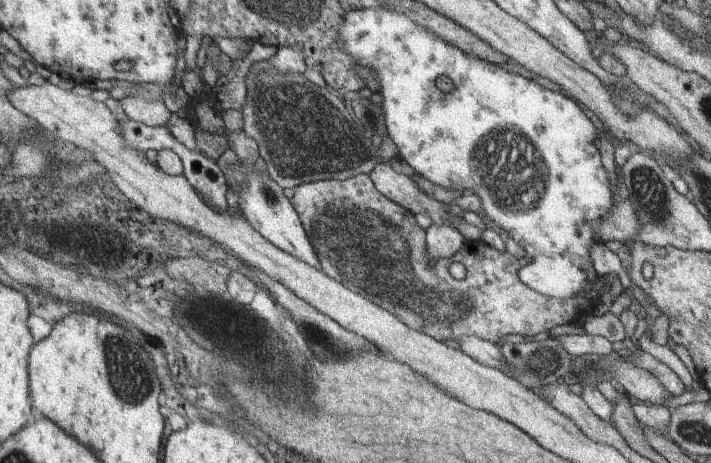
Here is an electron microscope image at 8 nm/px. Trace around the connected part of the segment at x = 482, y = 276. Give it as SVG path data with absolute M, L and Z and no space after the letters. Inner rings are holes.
M362 173L344 180L328 179L305 183L304 185L297 186L294 196L291 198L291 202L293 203L296 213L303 224L304 231L308 236L308 240L310 240L310 244L313 244L316 247L318 252L317 257L321 260L322 271L336 280L336 282L340 282L344 287L352 290L354 293L359 293L367 300L370 300L371 302L374 302L374 304L380 306L382 309L385 309L393 315L401 318L409 328L414 329L415 331L422 331L422 333L429 335L436 341L440 341L442 343L448 341L451 338L451 327L449 322L462 322L463 318L478 318L478 330L488 330L488 340L486 341L490 341L491 343L493 334L496 334L496 342L499 342L500 338L511 334L519 334L525 337L536 336L536 334L540 334L540 332L548 333L548 330L550 330L550 328L554 328L555 326L574 322L574 320L577 318L577 314L582 314L582 312L584 312L583 307L588 304L586 298L588 298L590 291L587 291L586 295L578 295L577 297L562 300L554 297L547 297L546 295L540 293L539 289L528 287L518 278L518 270L526 266L528 262L531 261L531 258L522 258L522 260L517 260L517 258L508 251L501 254L497 249L487 245L482 240L468 241L464 239L462 242L460 262L466 266L465 268L468 270L468 278L464 278L459 281L458 278L454 278L454 274L450 274L450 271L448 271L448 267L450 264L452 264L452 260L454 260L454 258L458 260L458 254L456 254L456 256L452 255L452 258L448 258L448 260L440 260L440 262L437 262L436 260L434 268L430 268L430 260L432 258L430 258L429 254L434 253L435 250L431 249L427 244L427 230L422 228L422 222L418 222L418 214L412 214L409 210L406 210L406 207L400 206L397 202L394 202L393 199L386 198L386 195L383 195L377 189L377 186L373 183L373 180L370 178L369 174Z

